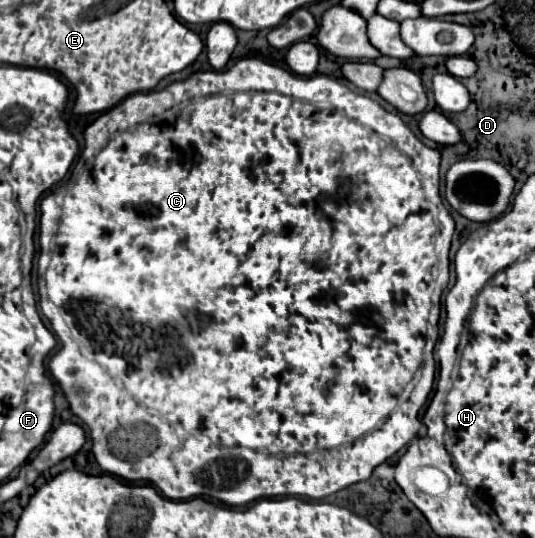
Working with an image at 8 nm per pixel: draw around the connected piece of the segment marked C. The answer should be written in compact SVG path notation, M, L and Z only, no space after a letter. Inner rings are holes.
M255 57L239 59L232 69L200 71L162 90L152 91L128 96L83 131L84 147L67 182L40 205L42 251L37 264L40 310L52 323L60 341L48 369L66 391L72 413L88 427L96 461L116 477L150 483L168 499L210 497L228 505L248 505L264 497L288 495L322 499L352 483L366 481L374 467L418 437L422 427L418 413L435 379L433 351L439 340L442 296L450 277L450 241L456 231L456 223L440 195L440 151L426 147L398 113L384 111L376 101L350 91L340 81L326 75L296 77ZM178 103L180 107L174 115L166 111ZM180 425L186 425L188 435L180 435Z

